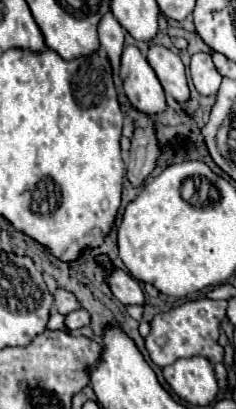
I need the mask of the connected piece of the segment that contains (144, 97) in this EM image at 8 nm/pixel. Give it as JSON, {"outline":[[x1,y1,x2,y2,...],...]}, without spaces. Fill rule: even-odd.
{"outline":[[135,45,123,49,121,79,123,79,123,91,135,109,147,115,157,115,167,107,163,87,155,71]]}

